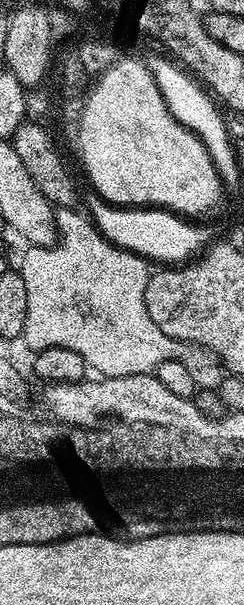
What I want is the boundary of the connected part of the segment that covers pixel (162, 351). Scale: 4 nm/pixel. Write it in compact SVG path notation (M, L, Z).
M60 208L56 210L56 229L58 231L58 241L55 246L34 246L25 249L24 259L18 265L18 273L22 276L22 280L26 280L26 297L28 298L28 307L26 308L26 328L24 329L23 345L29 346L32 352L45 350L46 348L70 348L70 352L78 352L78 356L82 356L82 360L86 360L86 364L97 375L106 378L117 378L118 376L134 376L135 374L150 374L155 371L158 364L162 364L166 360L173 358L182 364L186 364L186 368L190 368L190 372L194 376L194 380L201 387L216 388L223 381L226 371L224 369L224 361L218 356L218 352L207 350L204 346L196 346L192 342L183 342L177 338L166 336L162 332L162 328L158 328L158 324L154 324L154 320L150 318L150 312L146 310L146 284L150 277L149 263L140 255L132 253L130 250L121 249L116 244L108 241L103 234L98 231L95 225L87 217L85 219L79 214L76 208Z

